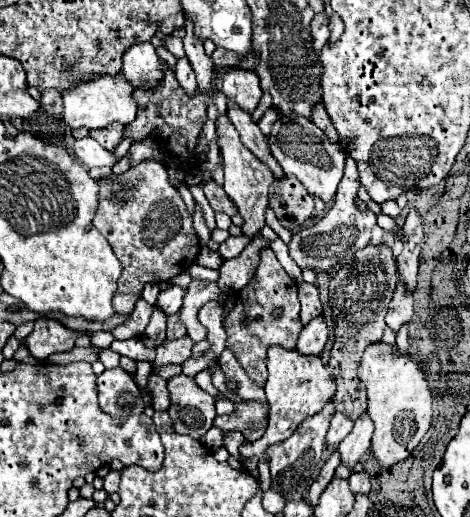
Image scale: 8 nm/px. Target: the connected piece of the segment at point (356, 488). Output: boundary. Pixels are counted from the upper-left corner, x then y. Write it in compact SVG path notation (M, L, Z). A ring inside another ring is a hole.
M354 472L350 478L348 478L348 482L350 482L350 488L352 488L352 492L354 494L358 494L358 492L364 492L364 494L368 494L370 492L370 476L368 476L368 472Z

